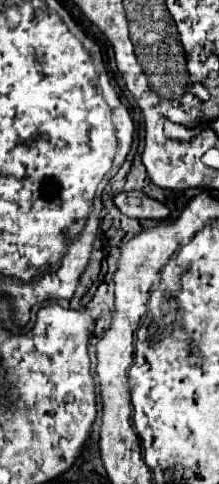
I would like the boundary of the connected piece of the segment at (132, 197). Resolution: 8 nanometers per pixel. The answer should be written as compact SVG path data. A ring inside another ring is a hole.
M126 191L126 193L118 193L114 197L116 207L128 215L128 217L136 217L136 219L166 219L168 217L168 207L152 197L148 197L142 191Z

